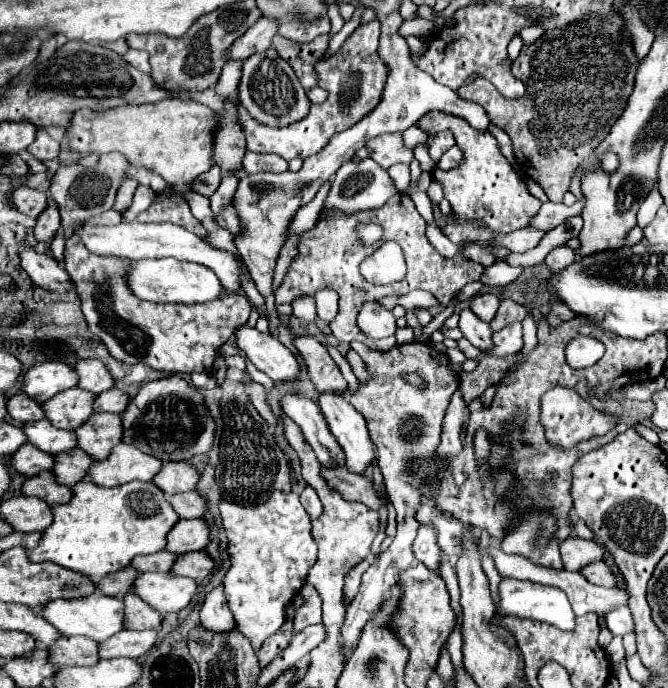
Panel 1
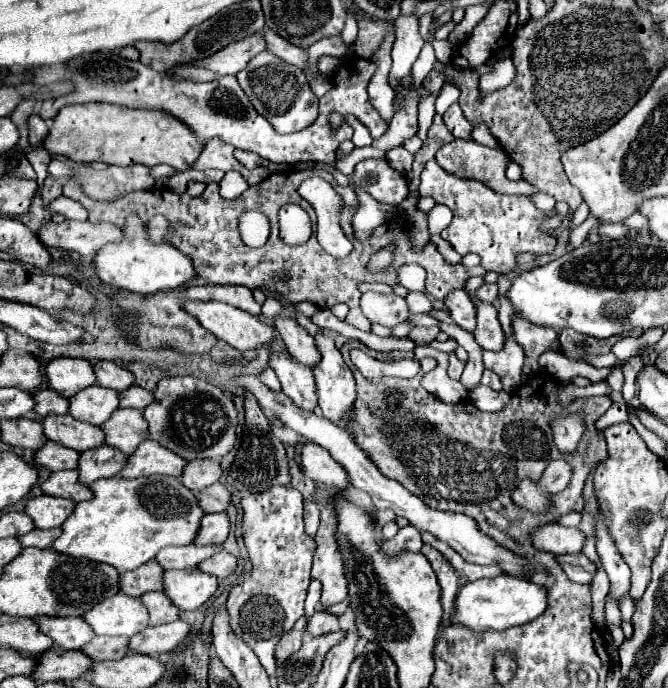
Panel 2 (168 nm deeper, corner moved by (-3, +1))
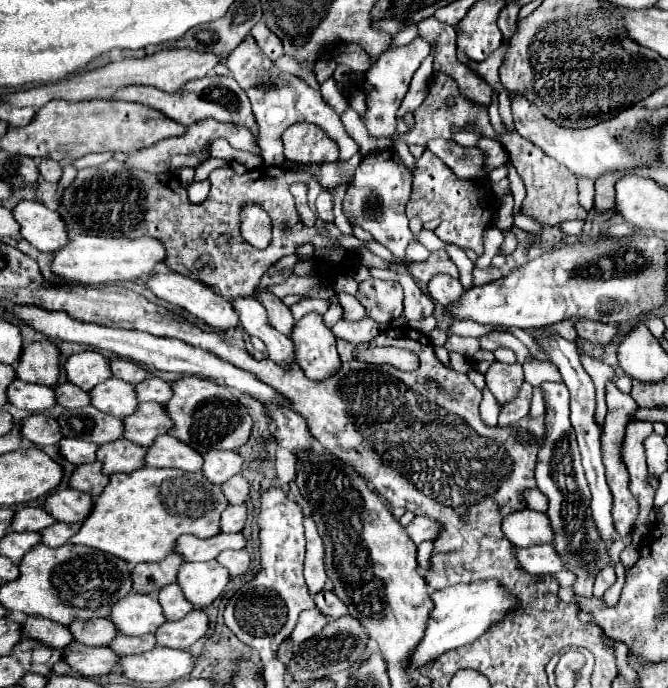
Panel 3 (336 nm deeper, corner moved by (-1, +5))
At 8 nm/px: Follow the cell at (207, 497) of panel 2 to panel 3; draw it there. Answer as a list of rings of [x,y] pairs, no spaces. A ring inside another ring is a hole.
[[[236,475],[236,477],[232,477],[230,481],[226,481],[222,485],[222,491],[224,491],[224,495],[226,495],[230,505],[238,505],[238,503],[244,503],[248,499],[250,483],[246,481],[246,477]]]

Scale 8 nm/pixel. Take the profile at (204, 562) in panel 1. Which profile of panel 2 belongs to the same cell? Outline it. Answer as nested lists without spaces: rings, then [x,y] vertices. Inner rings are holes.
[[[218,551],[218,555],[212,555],[198,563],[198,569],[208,575],[216,575],[218,579],[224,579],[236,571],[236,557],[226,551]]]

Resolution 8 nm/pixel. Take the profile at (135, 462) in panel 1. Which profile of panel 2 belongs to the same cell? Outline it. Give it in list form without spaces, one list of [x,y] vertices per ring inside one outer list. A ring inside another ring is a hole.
[[[146,439],[136,447],[132,455],[126,457],[126,465],[120,471],[120,477],[134,479],[144,475],[170,475],[180,477],[186,461],[180,459],[176,453],[160,447],[156,441]]]

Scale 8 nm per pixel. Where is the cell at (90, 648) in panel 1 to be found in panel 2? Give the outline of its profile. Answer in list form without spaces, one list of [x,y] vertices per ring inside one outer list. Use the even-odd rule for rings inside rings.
[[[94,637],[80,649],[92,661],[106,661],[106,659],[122,659],[128,653],[128,639],[126,637]]]

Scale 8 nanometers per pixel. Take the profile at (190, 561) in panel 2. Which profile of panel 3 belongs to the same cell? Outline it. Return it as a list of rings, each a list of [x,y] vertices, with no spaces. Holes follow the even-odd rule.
[[[218,533],[210,539],[200,539],[194,535],[182,535],[176,543],[176,553],[186,561],[210,561],[224,549],[244,549],[246,539],[242,533]]]

